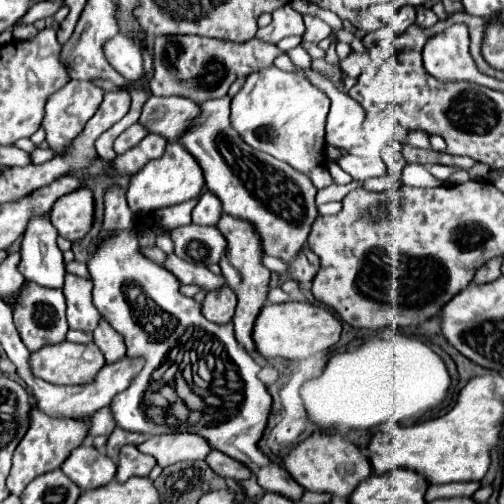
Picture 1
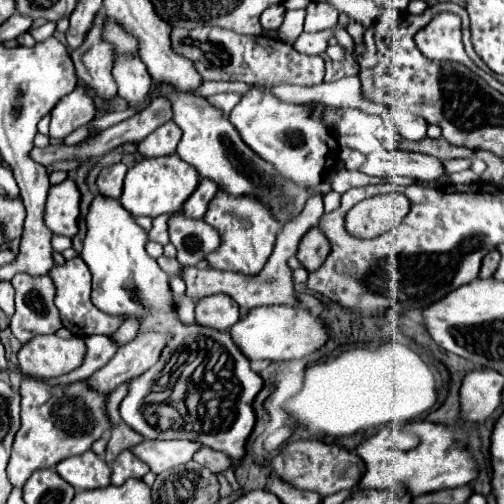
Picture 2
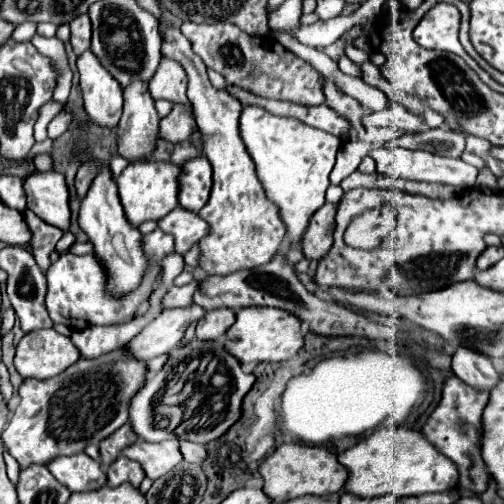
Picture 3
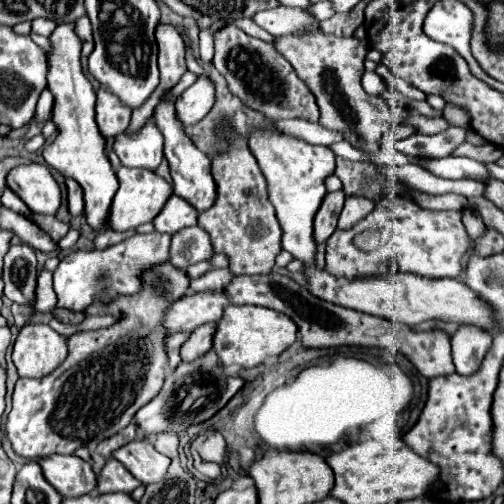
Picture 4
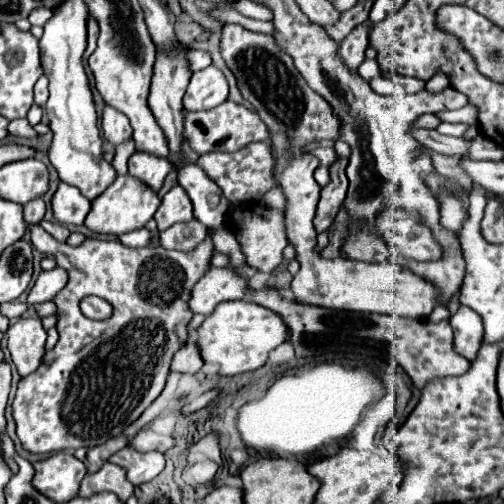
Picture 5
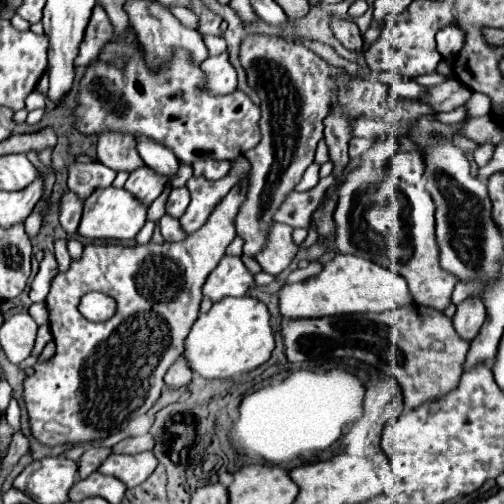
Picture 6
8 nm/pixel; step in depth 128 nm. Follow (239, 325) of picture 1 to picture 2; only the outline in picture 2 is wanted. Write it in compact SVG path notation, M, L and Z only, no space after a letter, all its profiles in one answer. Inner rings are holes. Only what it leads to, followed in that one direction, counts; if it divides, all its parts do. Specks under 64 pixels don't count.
M218 192L204 220L222 236L220 248L212 252L212 256L206 256L210 266L216 270L240 272L246 276L256 276L264 268L268 256L272 254L276 232L282 228L282 224L274 220L272 212L268 212L266 206L260 206L260 202L252 200L250 196L226 196L226 192Z

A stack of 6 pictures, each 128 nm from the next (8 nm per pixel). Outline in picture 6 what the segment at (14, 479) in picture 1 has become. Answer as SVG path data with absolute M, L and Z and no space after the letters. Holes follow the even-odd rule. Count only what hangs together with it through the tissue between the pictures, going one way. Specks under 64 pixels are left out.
M232 188L232 192L228 192L228 196L220 202L220 208L216 208L216 212L208 218L208 224L178 244L88 244L84 254L78 260L72 260L64 274L56 276L46 298L56 354L50 360L34 366L34 374L24 380L22 392L28 410L30 432L40 444L76 446L84 442L100 442L116 430L124 430L132 418L142 416L152 408L164 386L162 378L166 370L178 360L178 356L184 354L184 340L198 318L202 302L200 288L208 274L222 260L226 246L236 238L232 218L244 200L246 196L240 192L240 188ZM92 290L108 294L116 300L118 308L110 320L94 324L78 314L80 298Z

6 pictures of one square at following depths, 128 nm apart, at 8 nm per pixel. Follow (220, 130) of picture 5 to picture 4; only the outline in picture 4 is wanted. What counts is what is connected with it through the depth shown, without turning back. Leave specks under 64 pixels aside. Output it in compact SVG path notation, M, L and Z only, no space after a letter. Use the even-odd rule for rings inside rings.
M300 118L278 120L278 122L274 122L274 128L280 128L280 132L292 132L294 136L300 136L302 140L308 140L310 144L330 146L330 144L344 140L342 134L336 136L334 130L328 130L318 122L306 122L306 120L300 120Z

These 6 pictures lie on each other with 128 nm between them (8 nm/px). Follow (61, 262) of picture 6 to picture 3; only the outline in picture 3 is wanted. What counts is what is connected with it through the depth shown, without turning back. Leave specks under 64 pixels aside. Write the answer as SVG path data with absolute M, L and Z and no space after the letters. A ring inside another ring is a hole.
M26 210L24 218L26 218L26 224L32 232L32 240L30 240L32 254L41 271L45 274L51 264L50 254L54 250L56 242L62 238L62 232L52 228L50 224L44 224L32 210Z

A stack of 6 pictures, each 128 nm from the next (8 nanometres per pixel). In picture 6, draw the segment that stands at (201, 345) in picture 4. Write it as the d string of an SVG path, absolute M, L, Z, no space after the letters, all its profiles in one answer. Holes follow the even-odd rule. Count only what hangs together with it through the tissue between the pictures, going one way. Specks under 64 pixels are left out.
M180 356L174 364L172 364L172 368L168 368L168 372L166 372L166 376L164 376L164 382L170 386L170 388L176 388L176 386L184 386L184 384L188 384L190 380L192 380L192 368L190 368L190 364L186 362L186 358L184 356Z

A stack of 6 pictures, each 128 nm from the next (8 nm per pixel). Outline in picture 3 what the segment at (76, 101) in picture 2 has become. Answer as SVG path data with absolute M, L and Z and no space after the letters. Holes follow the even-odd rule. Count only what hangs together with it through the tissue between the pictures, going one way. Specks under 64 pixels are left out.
M62 110L60 114L56 114L56 116L52 118L52 122L48 124L48 136L50 136L52 140L56 140L58 136L62 136L62 134L70 128L72 118L74 118L74 114L72 114L70 110Z

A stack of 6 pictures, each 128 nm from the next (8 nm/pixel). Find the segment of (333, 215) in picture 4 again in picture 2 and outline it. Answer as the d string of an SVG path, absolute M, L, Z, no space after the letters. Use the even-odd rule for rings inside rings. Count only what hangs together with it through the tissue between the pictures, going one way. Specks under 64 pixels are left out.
M314 226L308 234L304 234L304 238L300 240L300 250L298 250L298 260L300 264L308 270L308 272L314 272L318 270L326 256L328 256L328 240L326 236Z

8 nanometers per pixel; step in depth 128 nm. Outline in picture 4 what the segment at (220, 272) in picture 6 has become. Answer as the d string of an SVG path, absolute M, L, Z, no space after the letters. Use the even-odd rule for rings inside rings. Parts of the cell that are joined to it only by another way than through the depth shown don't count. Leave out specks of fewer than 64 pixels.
M200 292L186 294L176 300L162 318L166 336L176 332L192 332L206 322L218 322L228 306L228 298L222 292Z

